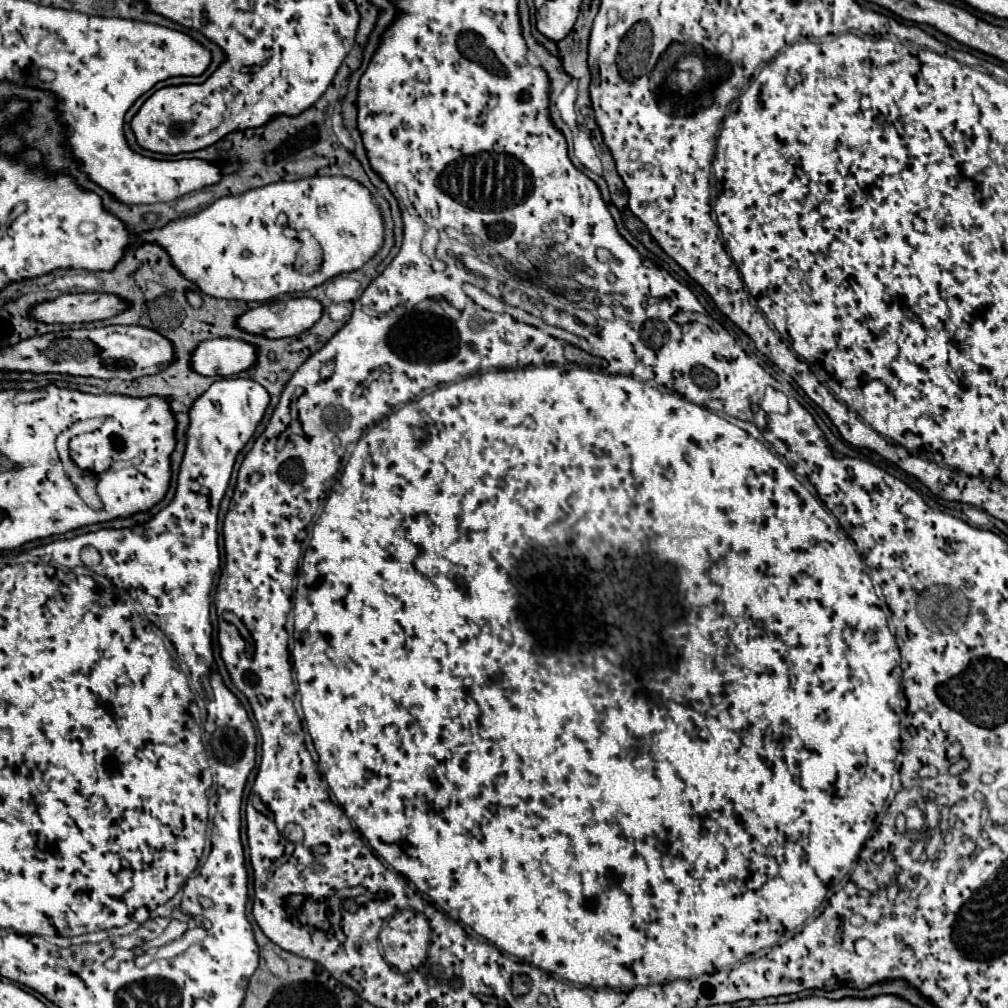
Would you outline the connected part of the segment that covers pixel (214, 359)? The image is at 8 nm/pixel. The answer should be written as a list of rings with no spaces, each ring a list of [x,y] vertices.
[[[239,339],[203,341],[191,359],[191,367],[207,377],[229,377],[257,365],[257,347]]]

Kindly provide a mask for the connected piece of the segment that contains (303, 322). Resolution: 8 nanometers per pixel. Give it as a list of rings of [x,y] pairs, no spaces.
[[[311,297],[277,301],[273,307],[261,305],[243,313],[237,325],[243,331],[259,333],[269,339],[293,337],[311,329],[323,313],[323,305]]]

